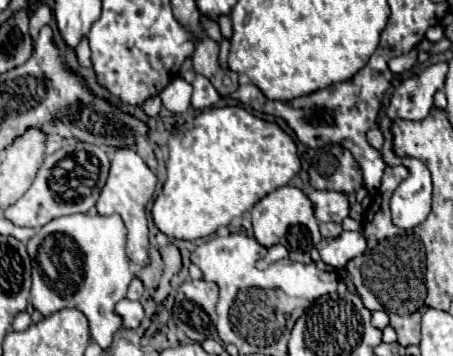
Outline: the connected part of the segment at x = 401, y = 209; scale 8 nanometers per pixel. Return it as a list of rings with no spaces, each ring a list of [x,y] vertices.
[[[385,140],[381,148],[383,162],[387,166],[405,166],[409,170],[409,176],[397,186],[397,190],[391,196],[391,214],[393,222],[399,228],[415,228],[419,226],[431,212],[431,172],[427,164],[421,160],[405,160],[397,158],[391,152],[389,140]]]

